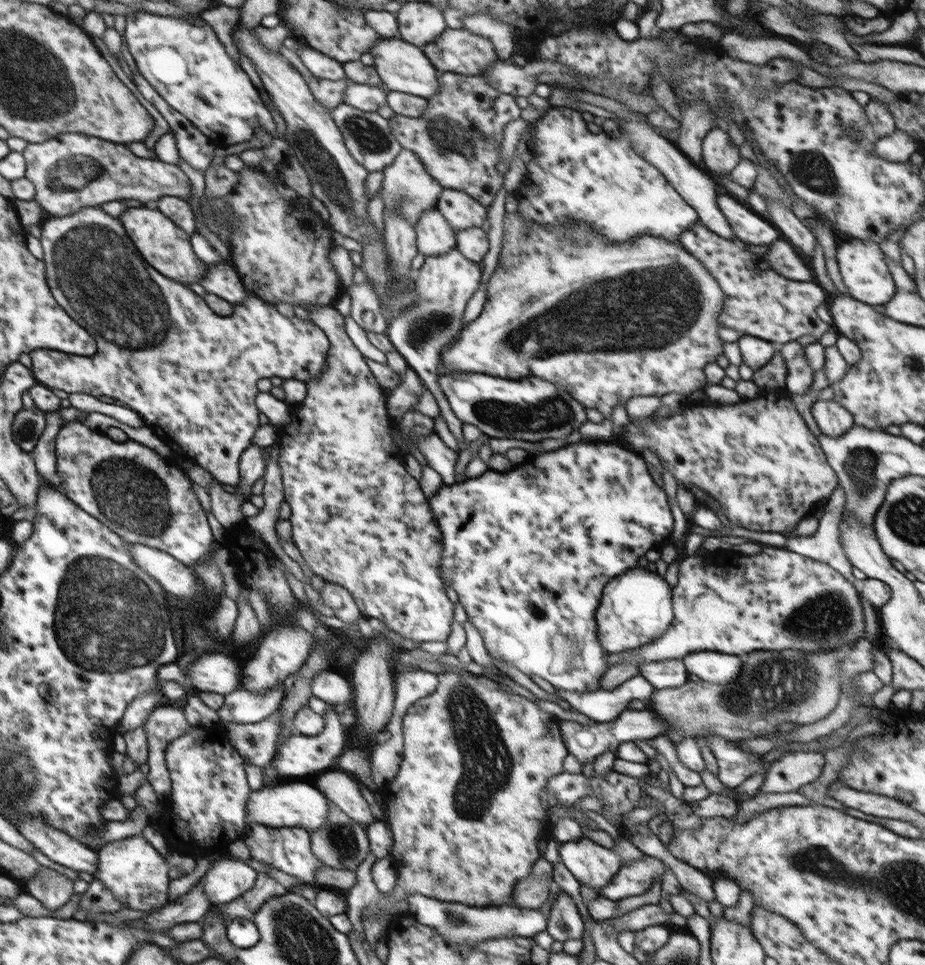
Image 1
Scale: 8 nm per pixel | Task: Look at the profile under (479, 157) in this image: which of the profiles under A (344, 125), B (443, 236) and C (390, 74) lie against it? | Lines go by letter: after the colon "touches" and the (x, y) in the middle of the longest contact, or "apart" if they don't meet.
A: touches (393, 135)
B: apart
C: touches (437, 89)

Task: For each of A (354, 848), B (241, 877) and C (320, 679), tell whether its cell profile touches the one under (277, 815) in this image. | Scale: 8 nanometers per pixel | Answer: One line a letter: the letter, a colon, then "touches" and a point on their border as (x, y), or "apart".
A: touches (325, 819)
B: apart
C: apart

